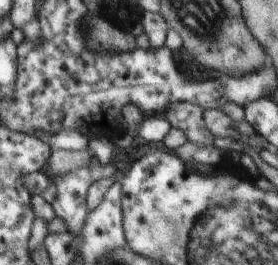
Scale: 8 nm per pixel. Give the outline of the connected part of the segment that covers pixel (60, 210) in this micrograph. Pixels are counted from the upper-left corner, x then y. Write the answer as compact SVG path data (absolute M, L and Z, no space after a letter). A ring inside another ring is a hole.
M94 161L88 167L80 168L77 172L68 173L63 179L49 175L44 168L43 172L55 183L57 194L52 202L56 216L63 218L67 224L67 231L78 235L84 225L89 211L86 203L88 188L96 181L112 176L117 170L117 162L101 166Z

